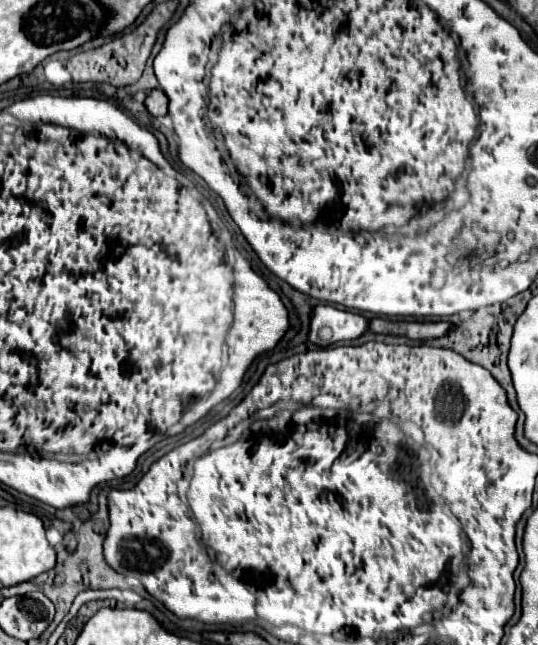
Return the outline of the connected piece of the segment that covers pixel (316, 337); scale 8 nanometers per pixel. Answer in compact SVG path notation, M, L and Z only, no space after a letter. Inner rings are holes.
M317 305L311 315L307 341L315 345L331 345L335 341L357 339L367 329L367 319L331 305Z

